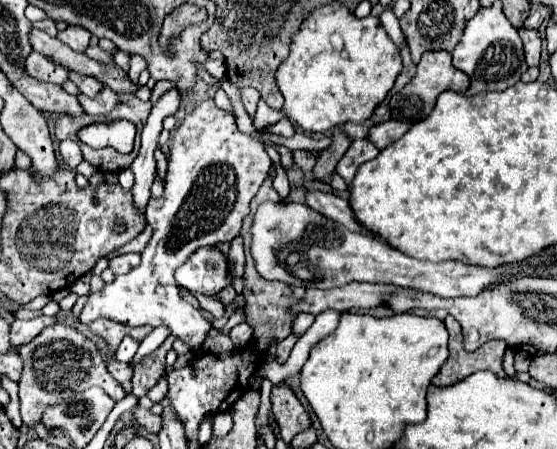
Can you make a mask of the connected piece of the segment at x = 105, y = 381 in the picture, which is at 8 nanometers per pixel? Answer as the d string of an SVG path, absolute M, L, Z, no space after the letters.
M56 323L46 327L34 341L30 341L30 345L24 345L20 349L20 357L24 361L22 379L18 383L20 405L22 405L20 411L22 411L22 421L30 429L34 427L36 421L42 419L42 409L46 409L46 405L56 405L58 401L62 401L64 389L78 393L82 389L98 385L108 393L108 397L112 397L112 401L122 401L126 397L118 381L114 381L114 377L110 377L110 373L106 371L102 353L96 347L96 343L86 335L78 333L70 325Z

